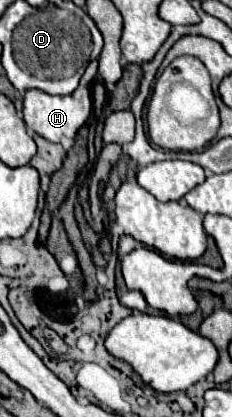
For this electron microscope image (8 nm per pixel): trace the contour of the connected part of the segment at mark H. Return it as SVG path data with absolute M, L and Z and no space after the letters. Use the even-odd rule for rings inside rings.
M96 60L90 62L80 80L80 86L70 94L70 96L50 96L46 92L38 92L38 90L28 90L24 94L24 122L26 128L34 130L36 134L44 136L46 140L54 143L63 143L66 140L66 150L70 150L74 144L74 136L78 132L78 128L86 122L86 118L90 116L90 108L92 108L92 100L90 100L90 82L96 76Z

